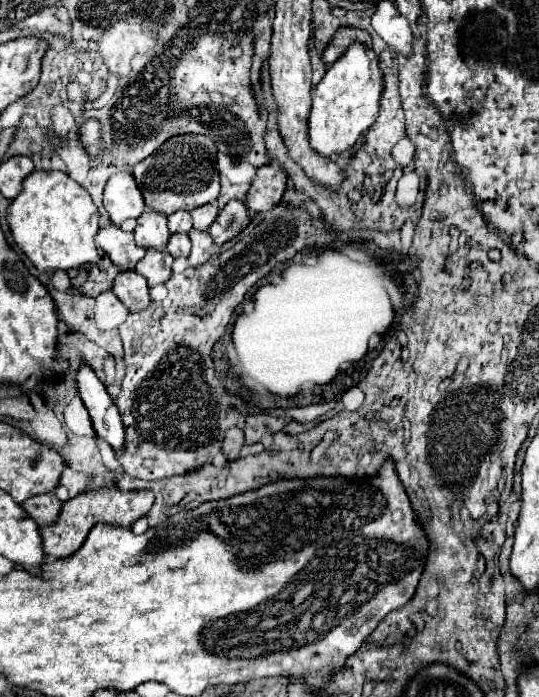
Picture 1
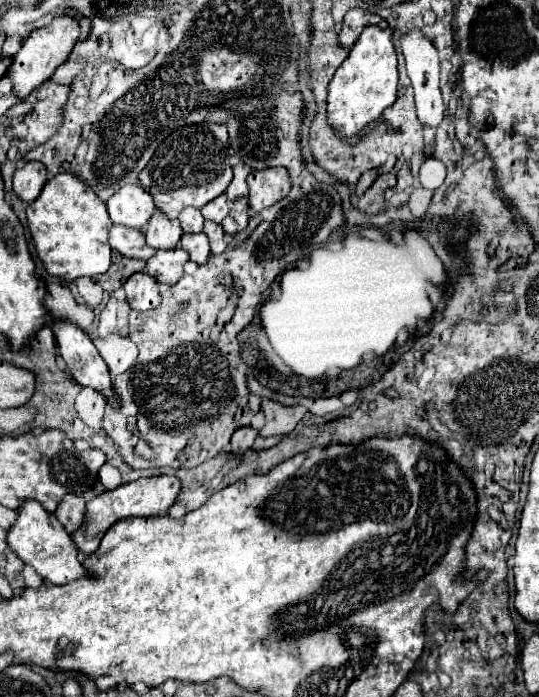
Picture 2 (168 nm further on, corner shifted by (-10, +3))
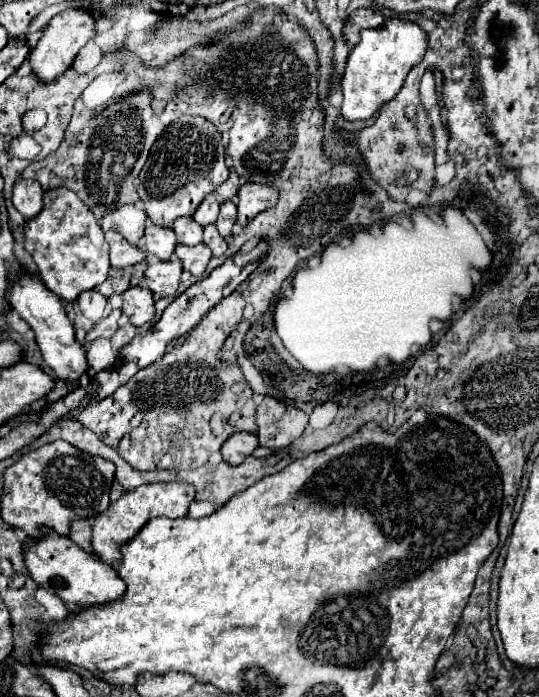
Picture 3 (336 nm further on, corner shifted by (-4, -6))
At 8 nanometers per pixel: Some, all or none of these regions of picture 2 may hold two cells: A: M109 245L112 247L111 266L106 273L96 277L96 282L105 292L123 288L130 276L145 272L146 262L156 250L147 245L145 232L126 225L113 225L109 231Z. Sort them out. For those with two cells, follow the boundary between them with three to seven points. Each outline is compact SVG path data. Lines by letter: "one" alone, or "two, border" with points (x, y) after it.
A: two, border (113, 250), (117, 250), (126, 257), (142, 258), (146, 261)

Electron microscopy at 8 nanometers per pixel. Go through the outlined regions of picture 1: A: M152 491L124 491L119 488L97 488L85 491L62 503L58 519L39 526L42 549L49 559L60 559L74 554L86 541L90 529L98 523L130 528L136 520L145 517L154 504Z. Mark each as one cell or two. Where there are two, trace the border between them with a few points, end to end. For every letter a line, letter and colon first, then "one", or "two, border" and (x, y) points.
A: one

